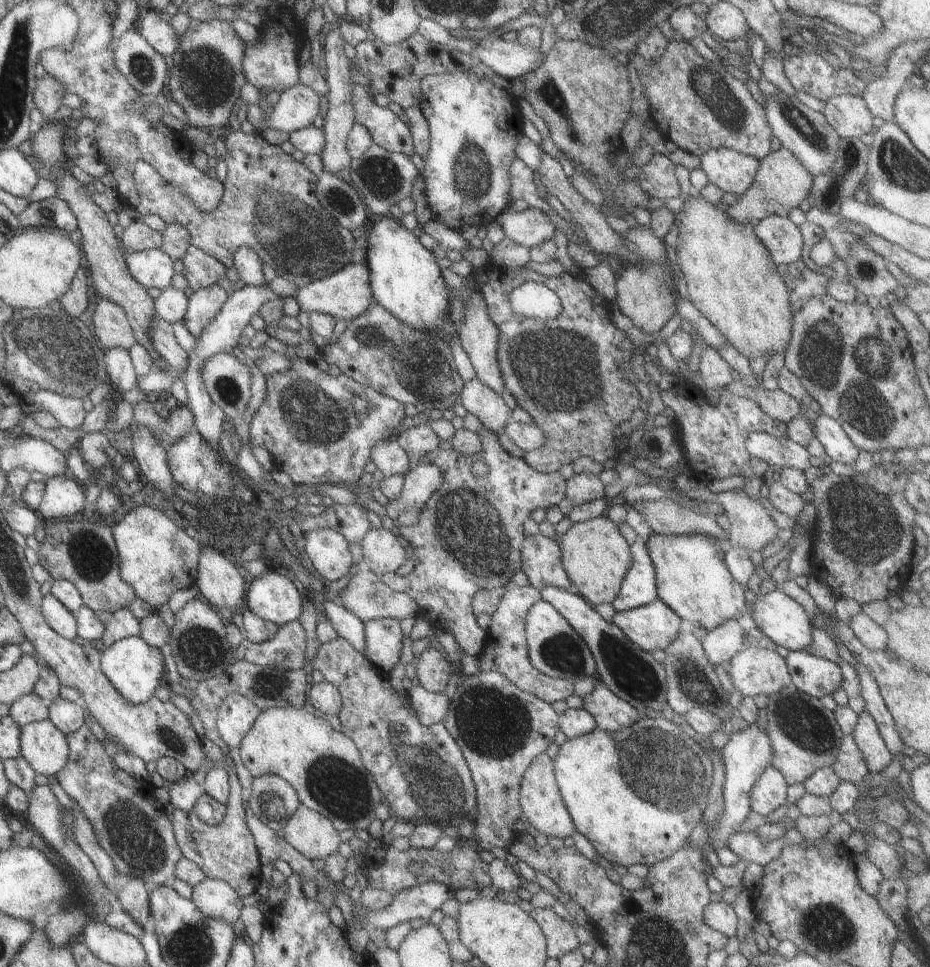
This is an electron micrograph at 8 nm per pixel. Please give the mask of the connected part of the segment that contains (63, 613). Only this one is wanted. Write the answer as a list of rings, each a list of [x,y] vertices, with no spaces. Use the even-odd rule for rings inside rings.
[[[50,594],[41,597],[39,612],[45,624],[59,636],[69,640],[76,640],[76,622],[70,613],[58,600]]]

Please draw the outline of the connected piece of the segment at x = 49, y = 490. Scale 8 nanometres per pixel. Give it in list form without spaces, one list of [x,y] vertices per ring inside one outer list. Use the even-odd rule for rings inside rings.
[[[57,475],[44,482],[44,491],[36,508],[44,522],[52,522],[61,516],[73,516],[86,506],[84,488],[71,478]]]

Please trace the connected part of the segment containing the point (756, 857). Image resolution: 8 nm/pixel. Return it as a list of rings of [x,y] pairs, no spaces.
[[[735,832],[728,836],[726,847],[736,854],[740,859],[747,863],[754,862],[759,866],[763,866],[769,862],[775,852],[772,845],[761,843],[757,835],[752,832]]]

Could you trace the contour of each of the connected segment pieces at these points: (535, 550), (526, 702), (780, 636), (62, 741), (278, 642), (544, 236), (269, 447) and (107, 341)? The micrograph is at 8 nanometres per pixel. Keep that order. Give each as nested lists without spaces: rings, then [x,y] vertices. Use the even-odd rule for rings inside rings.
[[[539,533],[524,537],[519,553],[520,570],[527,576],[529,585],[537,590],[541,590],[546,586],[552,586],[570,593],[573,592],[574,588],[571,581],[563,570],[560,554],[561,551],[557,538],[546,538]]]
[[[481,671],[474,675],[462,674],[451,696],[447,714],[441,721],[459,747],[474,784],[477,816],[473,822],[472,838],[484,850],[488,846],[504,848],[512,839],[517,838],[516,833],[511,830],[511,825],[521,816],[518,788],[522,774],[534,756],[544,752],[547,745],[553,742],[555,734],[559,731],[558,715],[549,703],[520,691],[499,673]]]
[[[775,590],[764,596],[755,595],[752,619],[755,626],[775,645],[788,651],[801,651],[812,641],[812,622],[803,607],[790,597]]]
[[[49,719],[42,721],[31,721],[20,727],[19,735],[20,754],[25,762],[37,773],[50,777],[65,766],[68,759],[68,746],[66,736],[49,722]]]
[[[297,619],[291,622],[279,625],[277,632],[265,642],[255,643],[249,642],[247,639],[243,640],[237,645],[234,659],[247,661],[262,667],[271,667],[279,663],[283,670],[293,670],[304,668],[305,661],[303,659],[303,650],[305,648],[305,641],[303,636],[303,628]]]
[[[508,194],[506,207],[496,216],[505,237],[528,249],[552,238],[554,228],[546,212],[533,207],[512,211],[509,209],[512,203]]]
[[[291,357],[291,368],[285,372],[269,373],[265,377],[265,396],[248,422],[250,446],[265,448],[272,457],[272,465],[282,470],[296,484],[331,484],[340,486],[356,482],[363,474],[365,462],[370,460],[373,444],[395,434],[399,422],[405,417],[404,404],[394,398],[363,386],[343,373],[332,376],[321,371],[312,360]],[[351,396],[367,396],[369,408],[365,416],[356,414],[349,404]]]
[[[100,297],[92,314],[93,332],[100,348],[128,349],[134,342],[134,334],[123,309],[113,301]]]

